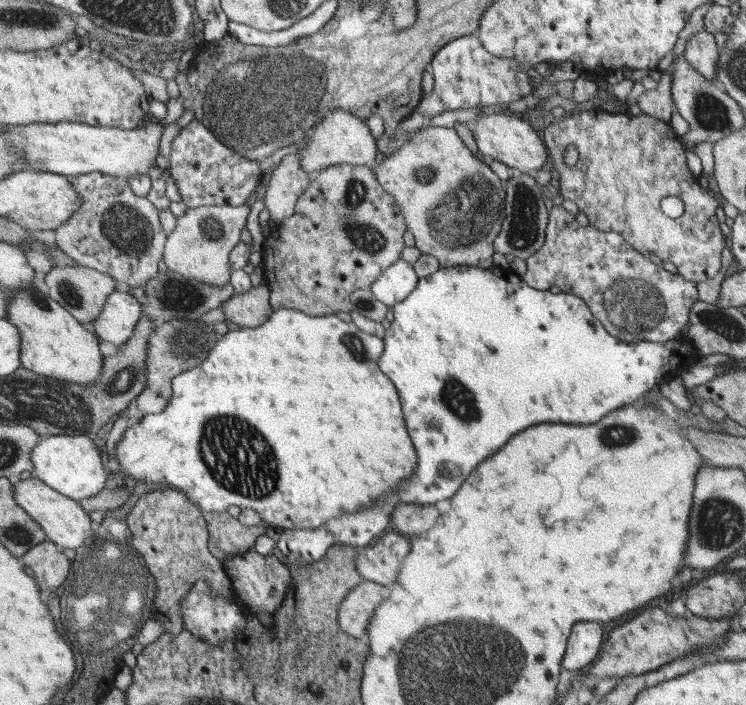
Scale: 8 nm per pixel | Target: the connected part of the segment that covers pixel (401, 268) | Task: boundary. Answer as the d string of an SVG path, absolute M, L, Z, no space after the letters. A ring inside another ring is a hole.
M398 260L378 277L370 290L380 302L394 306L416 290L418 280L412 264Z

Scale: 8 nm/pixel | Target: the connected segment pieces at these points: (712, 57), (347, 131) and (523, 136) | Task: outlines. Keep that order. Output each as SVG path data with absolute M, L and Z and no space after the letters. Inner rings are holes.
M701 30L693 34L686 44L683 56L690 63L690 66L706 80L717 82L715 72L717 69L718 48L712 33Z
M344 110L331 112L320 124L316 124L314 132L308 139L308 145L297 153L301 156L301 165L308 173L315 175L326 167L336 164L372 165L376 160L378 149L377 138L371 133L366 120L354 116Z
M503 112L486 115L486 117L478 115L470 128L484 157L502 162L510 168L517 169L519 173L536 175L536 172L542 170L548 160L545 142L540 140L538 132L530 126L530 121L524 122L524 117L521 115L507 116Z

